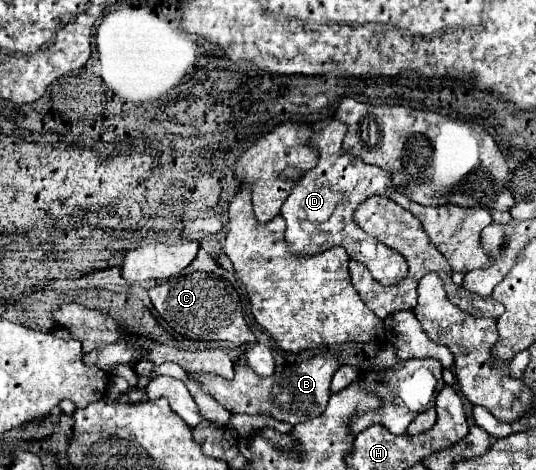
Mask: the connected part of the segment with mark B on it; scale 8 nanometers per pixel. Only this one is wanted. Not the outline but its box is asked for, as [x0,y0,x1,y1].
[188,356,340,424]

